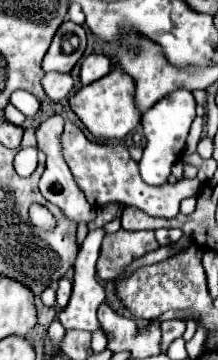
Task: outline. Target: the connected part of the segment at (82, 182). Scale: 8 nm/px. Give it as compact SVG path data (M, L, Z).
M66 122L64 132L60 136L62 144L62 156L68 164L78 188L84 192L90 206L104 206L110 202L118 202L124 206L136 206L144 210L150 216L164 216L172 218L180 212L180 202L188 196L196 196L200 192L202 182L198 178L194 180L178 180L176 184L162 184L162 186L150 186L140 178L138 162L132 160L126 144L98 144L90 142L80 128L76 128L72 122Z

